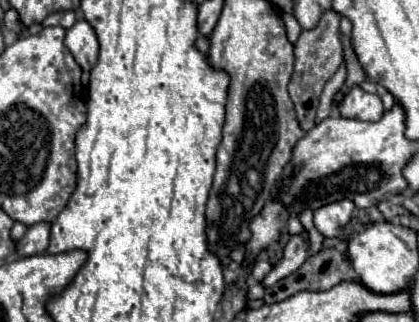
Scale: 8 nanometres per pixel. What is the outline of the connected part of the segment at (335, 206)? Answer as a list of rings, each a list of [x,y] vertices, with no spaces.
[[[340,199],[328,205],[322,205],[314,211],[314,225],[324,237],[338,237],[342,227],[350,221],[354,203],[350,199]]]

